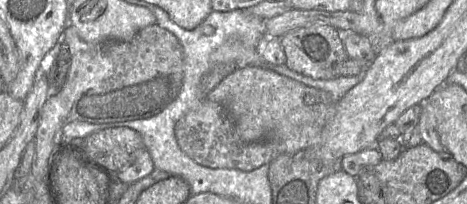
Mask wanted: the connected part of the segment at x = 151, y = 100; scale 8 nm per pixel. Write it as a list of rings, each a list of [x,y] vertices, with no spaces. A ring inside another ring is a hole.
[[[158,24],[141,29],[129,41],[109,41],[90,44],[84,41],[74,26],[64,30],[65,42],[69,48],[71,66],[65,84],[45,102],[34,137],[36,154],[31,174],[43,179],[47,162],[55,146],[63,139],[64,127],[74,121],[89,123],[110,123],[150,118],[163,111],[178,96],[184,77],[184,53],[178,38]]]

